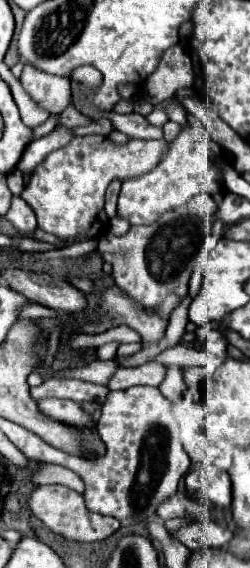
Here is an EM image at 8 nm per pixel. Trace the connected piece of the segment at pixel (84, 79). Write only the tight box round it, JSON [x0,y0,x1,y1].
[72,66,102,89]

